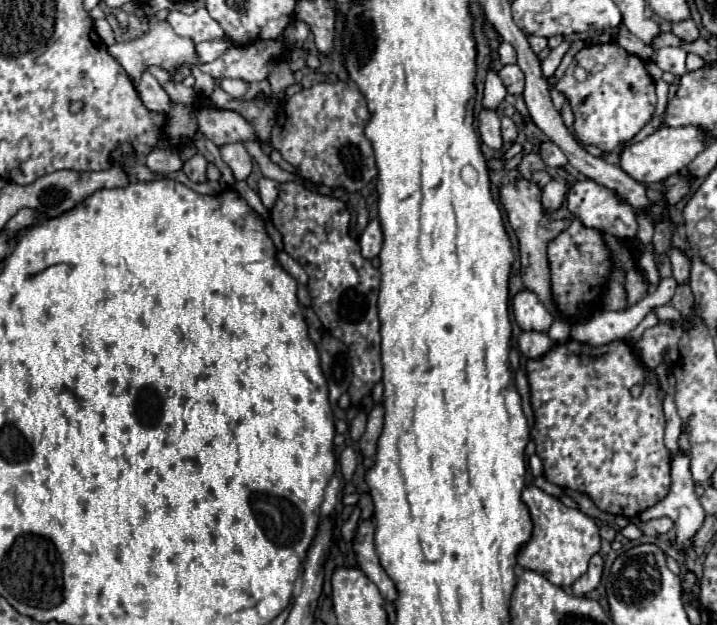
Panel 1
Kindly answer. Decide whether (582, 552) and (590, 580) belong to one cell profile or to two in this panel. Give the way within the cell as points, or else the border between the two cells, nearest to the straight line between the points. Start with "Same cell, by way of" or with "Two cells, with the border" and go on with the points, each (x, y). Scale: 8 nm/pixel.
Two cells, with the border (569, 589), (581, 575), (587, 572), (591, 557), (602, 553)

